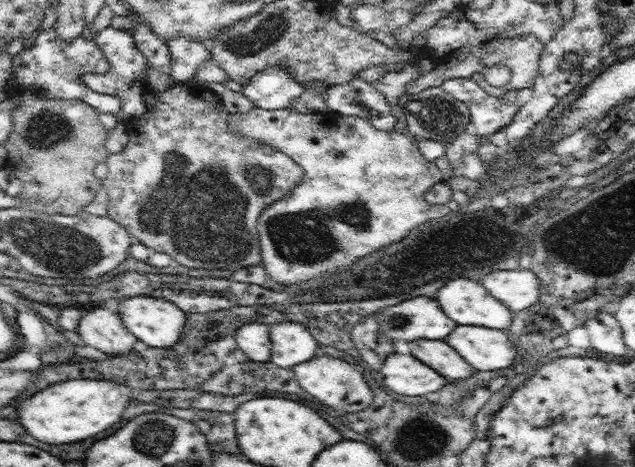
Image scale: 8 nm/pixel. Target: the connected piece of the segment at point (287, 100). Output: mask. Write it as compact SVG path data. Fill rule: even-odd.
M274 65L257 72L243 85L244 95L255 107L278 110L292 106L303 93L303 83L284 65Z

